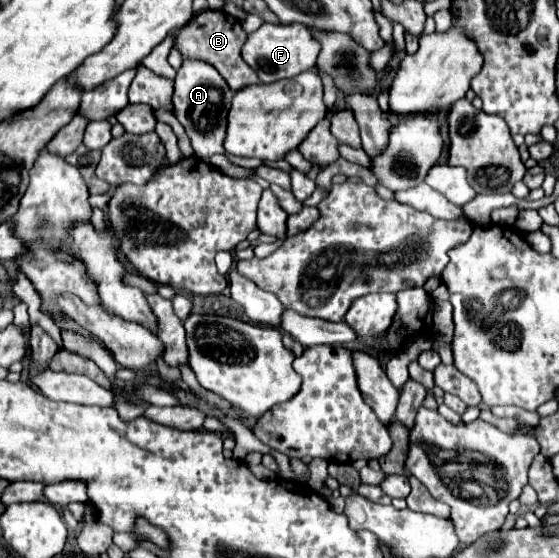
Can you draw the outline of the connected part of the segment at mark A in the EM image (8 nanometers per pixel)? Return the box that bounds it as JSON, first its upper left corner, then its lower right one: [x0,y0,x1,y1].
[173,61,233,159]

